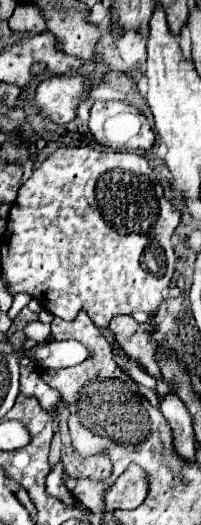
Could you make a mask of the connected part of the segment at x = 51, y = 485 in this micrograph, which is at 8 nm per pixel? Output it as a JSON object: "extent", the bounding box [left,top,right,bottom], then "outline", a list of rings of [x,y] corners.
{"extent":[46,463,80,505],"outline":[[[56,463],[56,465],[52,467],[48,479],[46,479],[46,491],[48,491],[50,495],[58,497],[62,503],[80,505],[80,503],[72,497],[72,493],[66,489],[66,485],[64,485],[64,481],[62,481],[62,475],[64,475],[64,465],[62,465],[62,463]]]}

